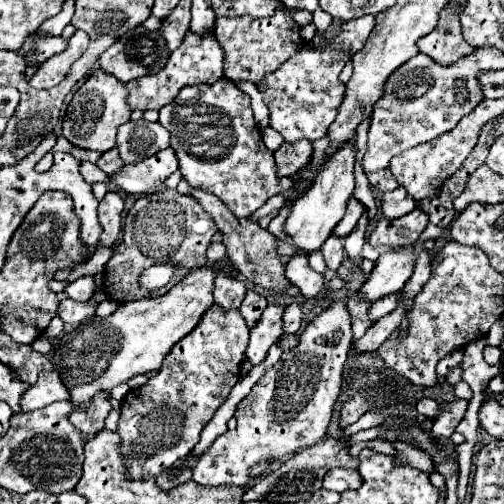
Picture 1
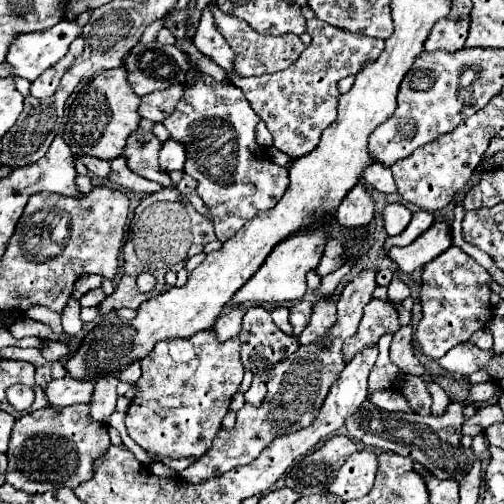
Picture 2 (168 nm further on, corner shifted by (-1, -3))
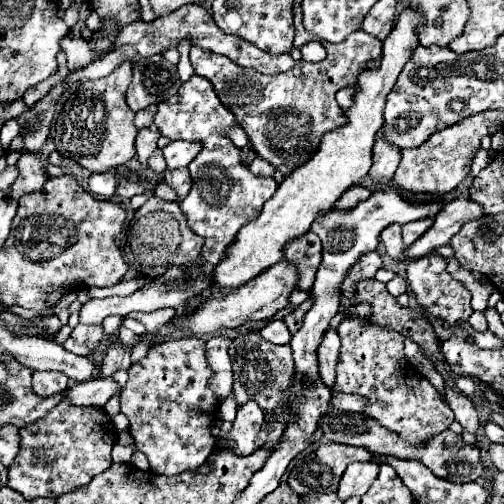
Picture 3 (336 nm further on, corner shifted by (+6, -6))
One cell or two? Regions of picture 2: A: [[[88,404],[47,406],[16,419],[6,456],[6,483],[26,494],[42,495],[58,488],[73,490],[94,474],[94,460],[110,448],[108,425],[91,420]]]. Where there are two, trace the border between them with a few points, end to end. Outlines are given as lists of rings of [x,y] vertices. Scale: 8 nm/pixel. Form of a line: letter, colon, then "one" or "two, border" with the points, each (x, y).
A: one

